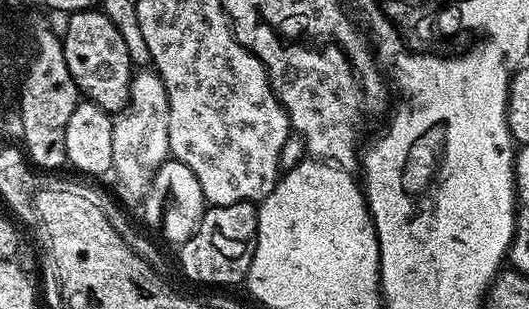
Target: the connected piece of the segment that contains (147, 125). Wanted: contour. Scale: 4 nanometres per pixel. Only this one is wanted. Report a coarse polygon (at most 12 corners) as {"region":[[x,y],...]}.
{"region":[[141,70],[114,119],[112,171],[138,194],[170,159],[169,99]]}

